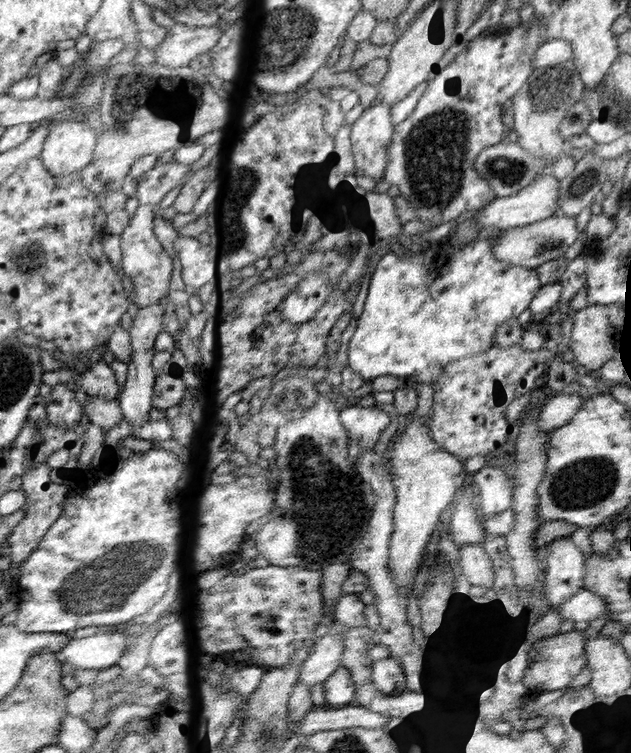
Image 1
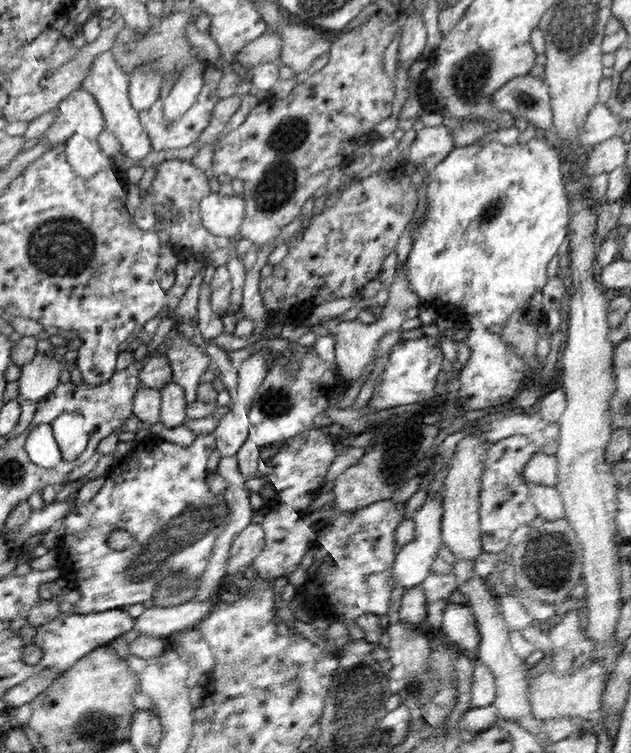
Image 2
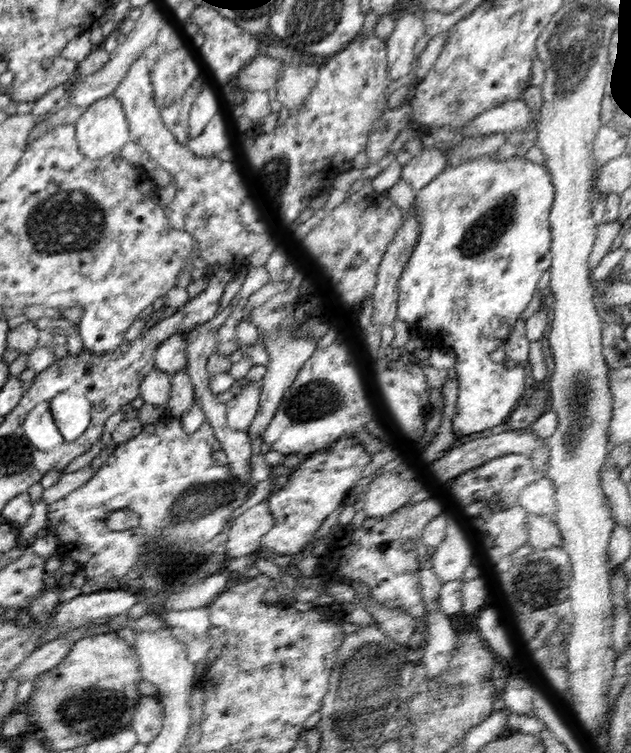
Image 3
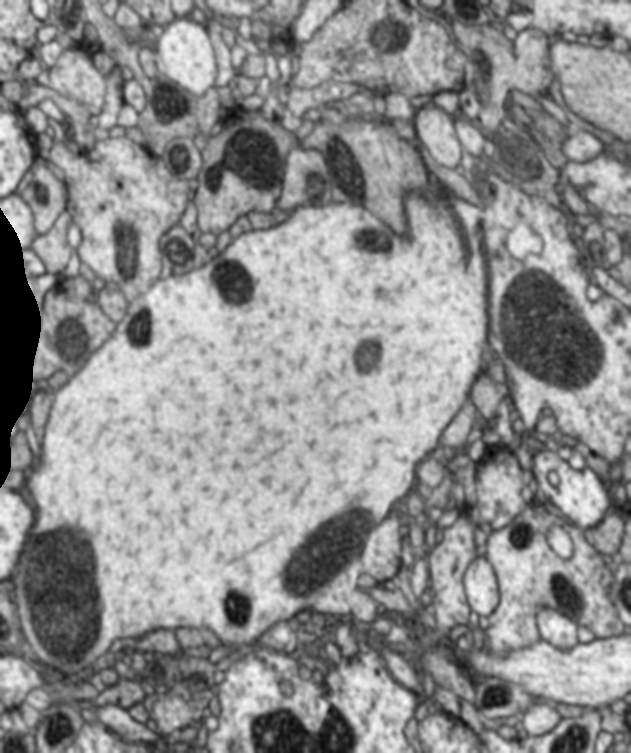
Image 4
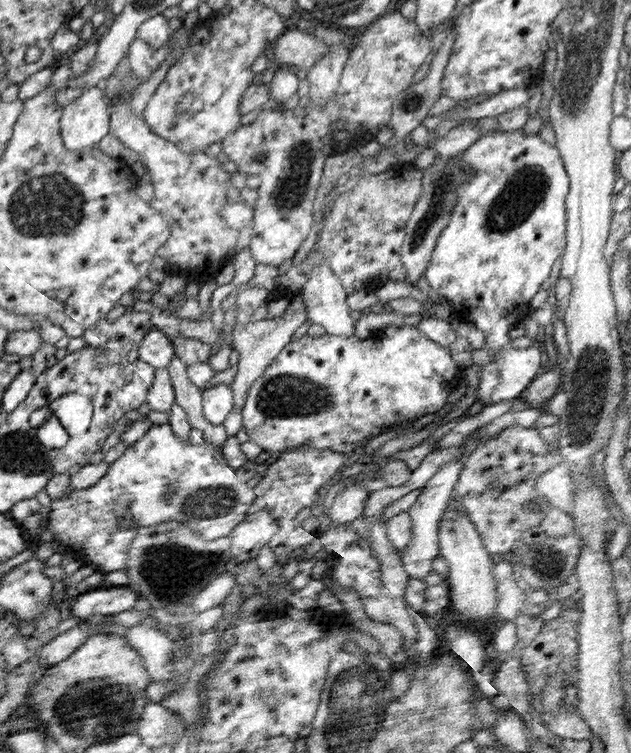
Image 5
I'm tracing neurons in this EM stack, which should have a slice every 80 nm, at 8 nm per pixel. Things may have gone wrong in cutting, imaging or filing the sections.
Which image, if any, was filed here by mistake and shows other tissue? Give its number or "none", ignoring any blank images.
4

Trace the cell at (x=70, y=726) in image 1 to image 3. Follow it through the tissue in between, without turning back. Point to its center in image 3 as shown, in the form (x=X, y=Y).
(x=148, y=720)

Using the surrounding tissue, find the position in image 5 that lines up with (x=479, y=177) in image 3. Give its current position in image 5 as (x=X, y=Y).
(x=499, y=156)

